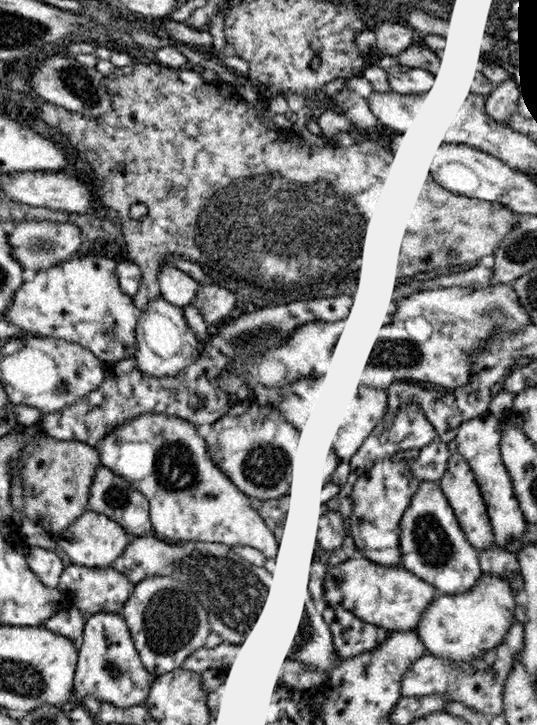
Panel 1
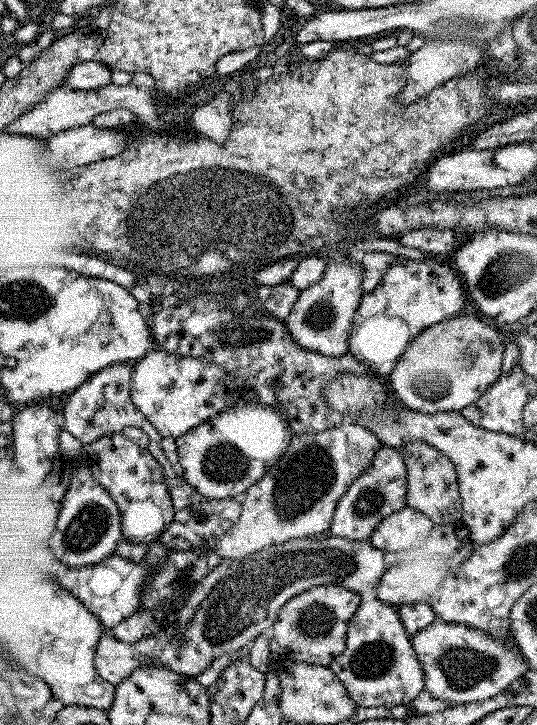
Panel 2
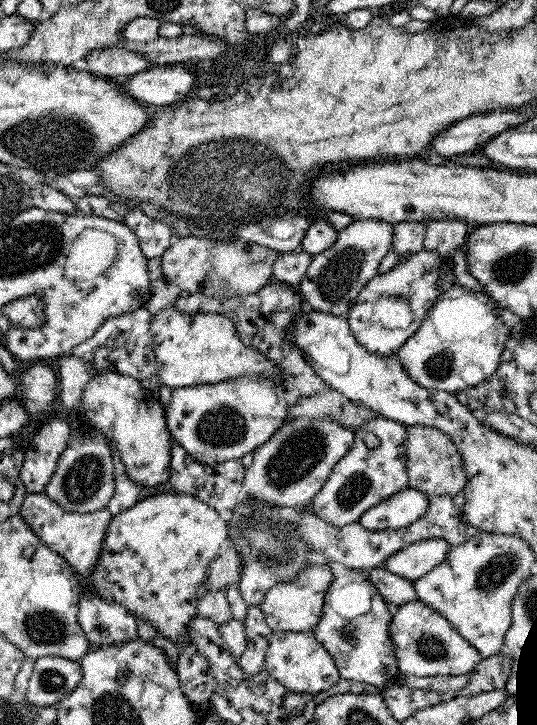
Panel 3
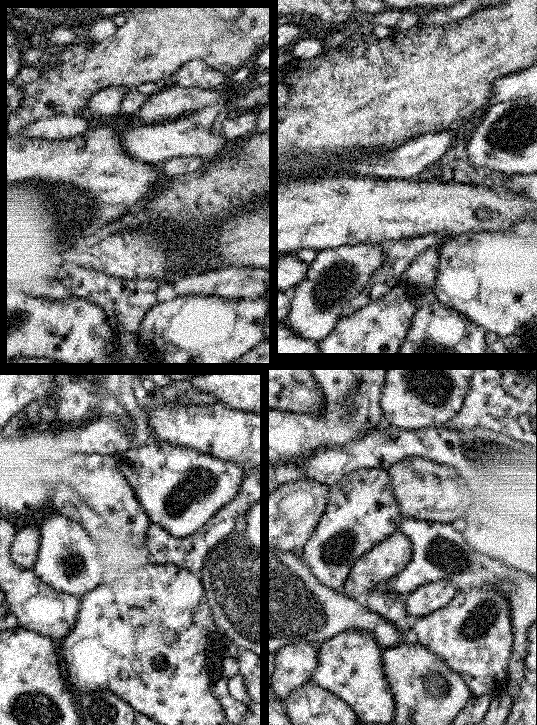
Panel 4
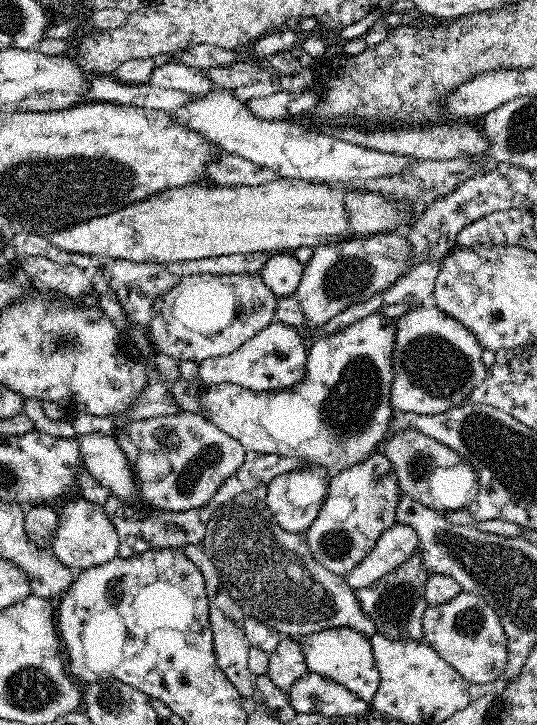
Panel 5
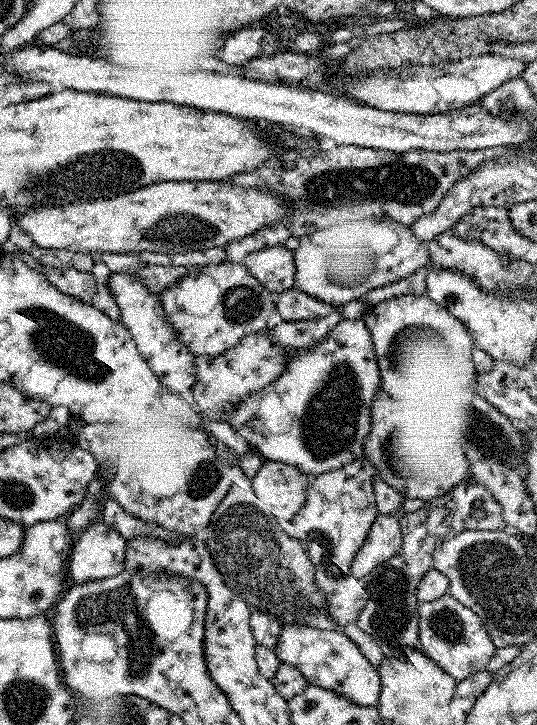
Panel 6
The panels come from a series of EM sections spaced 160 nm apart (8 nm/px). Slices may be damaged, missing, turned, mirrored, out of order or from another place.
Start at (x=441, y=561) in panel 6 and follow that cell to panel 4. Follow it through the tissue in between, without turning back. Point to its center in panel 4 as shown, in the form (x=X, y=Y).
(x=438, y=552)

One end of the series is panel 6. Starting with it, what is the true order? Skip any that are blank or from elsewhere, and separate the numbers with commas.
6, 5, 4, 3, 2, 1

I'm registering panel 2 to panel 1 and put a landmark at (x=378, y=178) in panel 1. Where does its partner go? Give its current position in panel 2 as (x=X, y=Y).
(x=111, y=174)

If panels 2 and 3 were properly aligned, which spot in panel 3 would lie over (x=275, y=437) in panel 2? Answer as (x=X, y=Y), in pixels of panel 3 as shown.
(x=280, y=402)

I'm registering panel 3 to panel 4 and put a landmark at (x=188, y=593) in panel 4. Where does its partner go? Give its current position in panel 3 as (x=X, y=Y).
(x=196, y=527)

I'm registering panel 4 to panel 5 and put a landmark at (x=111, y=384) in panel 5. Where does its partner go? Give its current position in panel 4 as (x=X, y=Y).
(x=92, y=410)

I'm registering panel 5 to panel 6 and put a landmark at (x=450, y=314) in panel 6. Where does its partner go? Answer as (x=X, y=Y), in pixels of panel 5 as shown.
(x=459, y=323)

